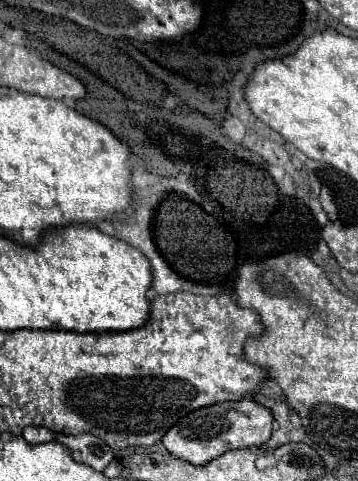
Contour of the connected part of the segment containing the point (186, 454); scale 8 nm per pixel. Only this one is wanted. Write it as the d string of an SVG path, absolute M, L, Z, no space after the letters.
M243 398L237 402L219 402L213 406L205 406L193 410L185 418L181 418L163 438L163 446L175 458L181 458L191 464L207 464L213 458L239 448L261 448L267 444L273 432L273 412L251 398Z

